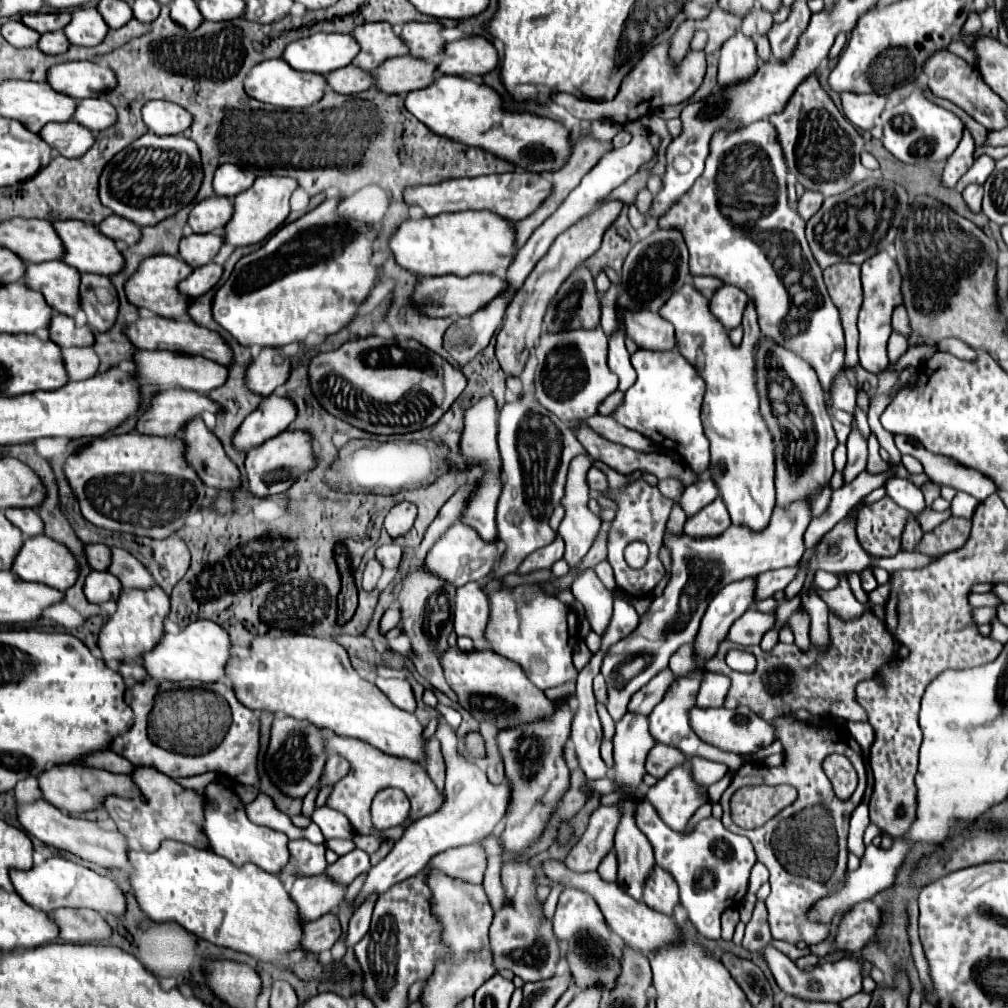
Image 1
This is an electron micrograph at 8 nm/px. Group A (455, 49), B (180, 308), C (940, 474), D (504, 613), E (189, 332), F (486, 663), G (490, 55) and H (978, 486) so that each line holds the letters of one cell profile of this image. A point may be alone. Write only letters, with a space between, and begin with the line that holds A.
A G
B
C H
D
E
F

